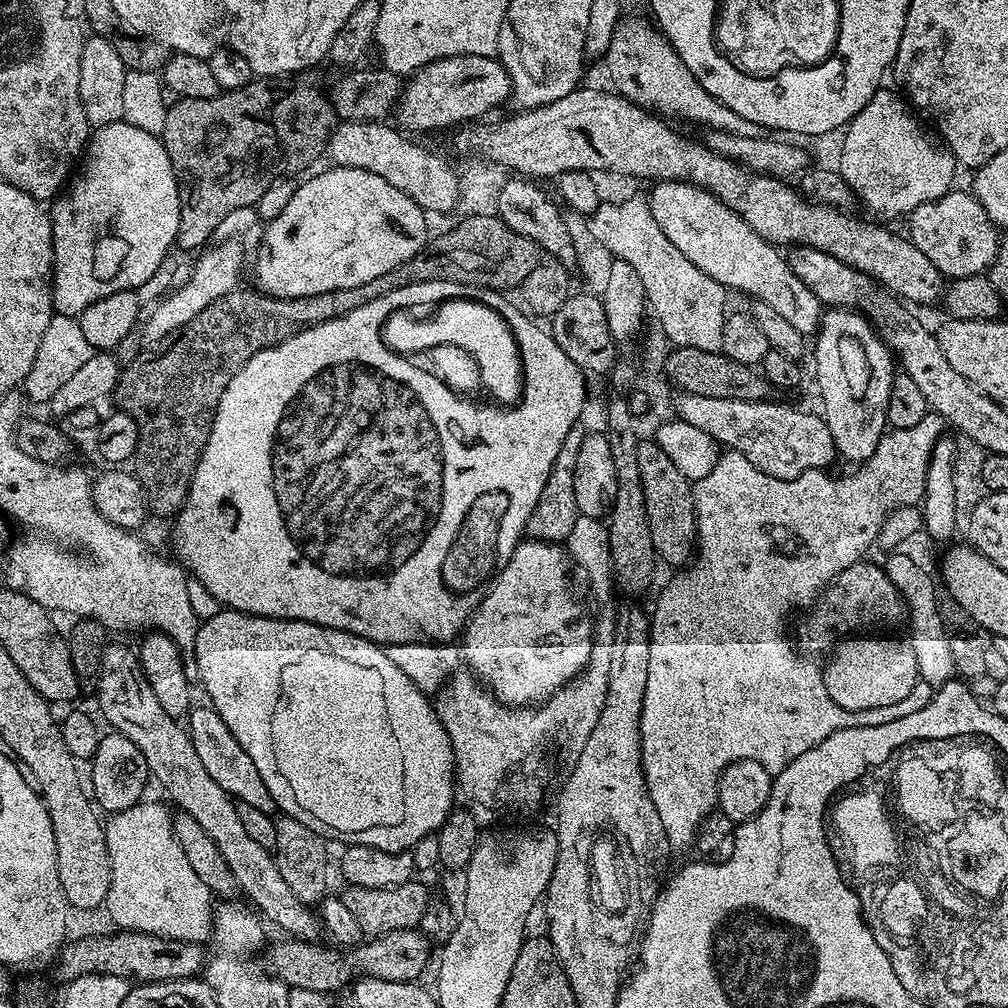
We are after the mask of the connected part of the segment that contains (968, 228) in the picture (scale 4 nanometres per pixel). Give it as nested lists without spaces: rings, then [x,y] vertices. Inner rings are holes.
[[[953,190],[934,202],[925,202],[910,213],[906,223],[908,223],[908,229],[906,229],[908,239],[914,246],[918,246],[918,250],[922,250],[922,254],[926,254],[926,258],[930,258],[930,262],[934,262],[934,266],[938,266],[938,270],[945,278],[957,280],[967,276],[979,276],[987,273],[992,263],[996,261],[1002,239],[1001,233],[971,191]]]

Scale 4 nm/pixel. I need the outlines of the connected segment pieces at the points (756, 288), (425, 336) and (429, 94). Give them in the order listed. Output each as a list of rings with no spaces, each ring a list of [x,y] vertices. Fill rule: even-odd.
[[[661,180],[653,183],[651,188],[652,193],[647,193],[646,199],[654,214],[654,222],[662,226],[666,238],[670,238],[670,242],[674,242],[674,246],[678,246],[678,250],[682,250],[682,254],[686,254],[686,258],[690,258],[690,262],[698,266],[698,270],[717,280],[725,289],[732,291],[733,288],[736,292],[745,292],[752,296],[753,301],[768,304],[803,334],[812,334],[819,329],[822,323],[822,305],[819,298],[801,282],[794,270],[790,270],[781,249],[761,238],[737,212],[726,206],[726,202],[722,202],[705,188],[688,184],[685,180]]]
[[[418,299],[404,304],[402,310],[396,312],[395,351],[401,355],[414,356],[416,352],[422,354],[436,346],[461,347],[476,358],[481,372],[480,383],[485,389],[488,387],[489,394],[493,396],[491,399],[504,406],[515,404],[523,393],[524,378],[520,348],[505,319],[488,304],[476,299],[445,300],[435,305],[436,312],[432,312],[432,308],[432,300]]]
[[[452,55],[428,63],[405,83],[396,107],[399,127],[412,134],[462,122],[465,124],[498,107],[511,97],[509,75],[499,59],[486,55]]]

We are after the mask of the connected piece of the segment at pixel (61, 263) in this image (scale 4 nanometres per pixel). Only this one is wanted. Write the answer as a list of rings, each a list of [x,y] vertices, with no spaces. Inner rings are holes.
[[[123,122],[95,129],[86,145],[79,168],[67,187],[50,204],[52,310],[58,316],[77,318],[82,310],[86,310],[86,306],[98,302],[98,298],[131,292],[142,286],[161,265],[162,260],[173,251],[180,217],[180,191],[160,136]]]

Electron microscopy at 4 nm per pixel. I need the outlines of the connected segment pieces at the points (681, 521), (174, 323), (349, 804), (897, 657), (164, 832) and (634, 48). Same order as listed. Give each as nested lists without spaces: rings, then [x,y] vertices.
[[[641,439],[638,446],[638,471],[642,473],[642,494],[646,498],[646,518],[650,522],[650,538],[654,538],[654,550],[661,561],[684,566],[693,559],[698,547],[696,539],[696,507],[692,501],[693,485],[684,477],[682,470],[666,458],[666,454],[656,444],[655,439]]]
[[[221,240],[213,243],[211,246],[205,247],[199,253],[200,256],[196,260],[196,265],[191,265],[189,281],[182,289],[171,289],[163,299],[159,301],[151,309],[152,312],[143,321],[144,336],[152,342],[165,340],[170,334],[174,334],[174,330],[178,330],[178,326],[186,326],[186,322],[190,322],[190,318],[202,314],[202,310],[206,310],[206,306],[210,306],[210,302],[218,302],[218,298],[222,298],[226,294],[237,291],[240,280],[240,271],[244,268],[244,252],[242,244],[234,240]]]
[[[221,610],[199,625],[196,638],[195,658],[199,683],[208,691],[211,708],[226,722],[230,734],[238,738],[238,746],[250,754],[266,790],[274,798],[277,809],[285,816],[292,816],[303,826],[308,826],[320,837],[329,841],[341,840],[341,845],[361,844],[383,852],[406,852],[415,849],[419,840],[440,831],[446,818],[454,809],[452,795],[457,795],[456,758],[450,746],[450,738],[436,713],[435,703],[386,658],[384,648],[369,640],[341,629],[323,628],[305,620],[279,620],[269,616],[252,616],[248,612]]]
[[[860,634],[855,638],[844,638],[839,641],[840,645],[836,648],[836,653],[828,660],[828,665],[823,665],[822,671],[824,673],[824,681],[826,682],[826,691],[830,694],[830,698],[834,698],[834,702],[838,702],[838,706],[842,706],[842,710],[850,710],[857,712],[858,710],[870,710],[875,713],[877,710],[884,710],[880,708],[892,708],[895,704],[900,704],[912,691],[915,690],[916,684],[920,680],[920,671],[918,670],[918,658],[914,656],[914,650],[911,643],[907,639],[891,640],[891,635],[888,634]]]
[[[148,798],[107,817],[104,833],[112,867],[112,881],[106,901],[108,916],[116,923],[117,929],[126,932],[145,932],[171,940],[184,940],[188,944],[204,942],[212,934],[214,894],[206,882],[194,874],[190,862],[186,862],[186,854],[182,854],[182,846],[178,846],[178,838],[172,829],[173,813],[168,812],[169,805],[164,804],[155,804]]]
[[[625,19],[613,32],[613,38],[606,53],[606,61],[608,60],[608,76],[613,84],[611,87],[619,95],[649,110],[655,110],[665,117],[677,116],[680,120],[701,124],[704,130],[729,132],[739,136],[761,135],[762,130],[757,124],[746,122],[742,114],[734,114],[730,106],[706,94],[698,78],[694,78],[694,74],[686,70],[680,55],[672,49],[671,44],[664,39],[663,35],[651,23],[649,24],[642,27],[638,20]]]

